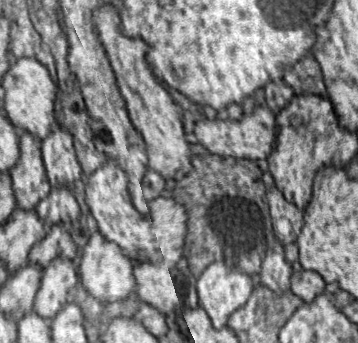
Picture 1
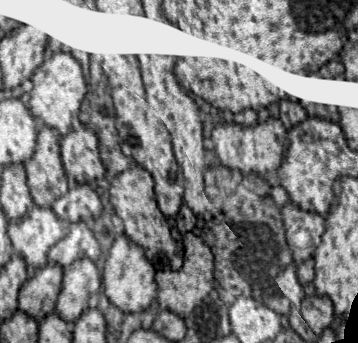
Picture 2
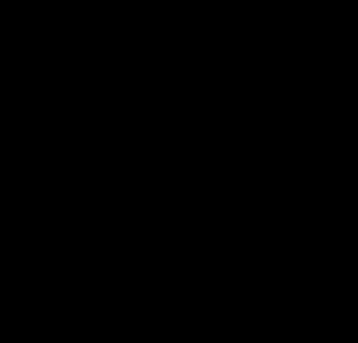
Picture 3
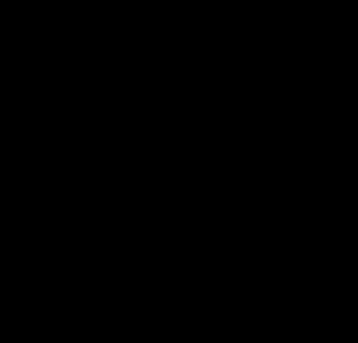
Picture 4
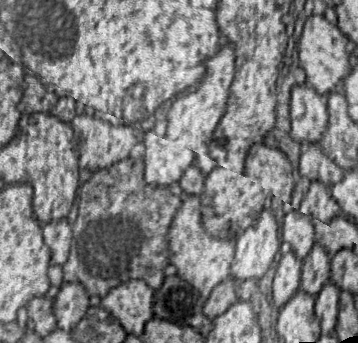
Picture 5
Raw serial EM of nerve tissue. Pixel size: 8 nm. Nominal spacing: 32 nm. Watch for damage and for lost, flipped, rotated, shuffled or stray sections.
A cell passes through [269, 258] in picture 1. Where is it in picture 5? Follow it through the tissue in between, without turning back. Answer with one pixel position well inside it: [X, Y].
[71, 303]

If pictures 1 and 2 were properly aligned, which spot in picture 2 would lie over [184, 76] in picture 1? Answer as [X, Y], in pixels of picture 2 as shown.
[209, 86]

